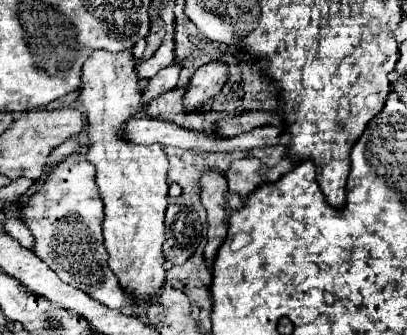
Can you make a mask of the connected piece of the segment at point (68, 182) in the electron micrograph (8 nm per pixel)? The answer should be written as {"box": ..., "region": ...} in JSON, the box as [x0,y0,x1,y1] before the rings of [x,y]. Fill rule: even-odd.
{"box":[19,154,145,318],"region":[[[83,154],[67,156],[45,180],[39,192],[33,192],[21,202],[19,218],[33,234],[33,252],[67,284],[83,290],[91,298],[109,308],[121,310],[139,318],[145,306],[137,304],[119,286],[117,276],[107,266],[107,250],[103,246],[101,222],[103,200],[95,184],[95,168]]]}

